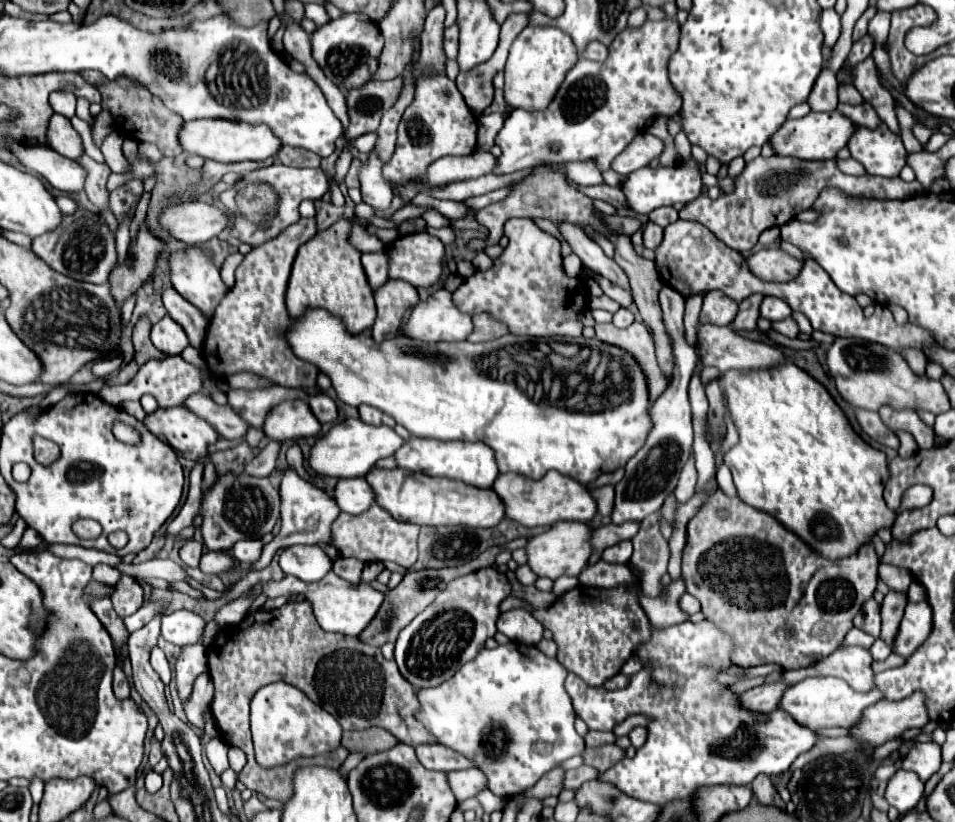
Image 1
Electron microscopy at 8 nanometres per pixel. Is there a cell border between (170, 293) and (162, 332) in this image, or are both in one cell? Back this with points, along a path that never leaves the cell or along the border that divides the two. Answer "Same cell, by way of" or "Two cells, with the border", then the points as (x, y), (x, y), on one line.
Two cells, with the border (167, 314), (170, 315), (177, 323), (179, 323), (181, 327), (183, 327), (189, 339), (190, 346)

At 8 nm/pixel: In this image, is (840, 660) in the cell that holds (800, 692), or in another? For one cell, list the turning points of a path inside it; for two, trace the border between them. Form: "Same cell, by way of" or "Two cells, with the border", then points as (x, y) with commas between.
Two cells, with the border (790, 686), (803, 681), (803, 679), (807, 679), (807, 677), (831, 676), (843, 679), (855, 691), (860, 691), (861, 693), (868, 693), (876, 688)

